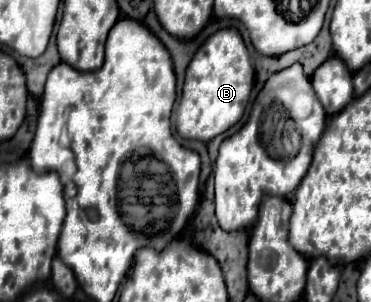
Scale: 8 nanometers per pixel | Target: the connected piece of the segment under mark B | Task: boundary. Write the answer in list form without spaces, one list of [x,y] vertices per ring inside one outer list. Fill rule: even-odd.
[[[236,28],[218,30],[194,54],[188,70],[182,100],[176,110],[176,132],[186,140],[210,142],[240,122],[250,100],[254,68],[246,44]]]

